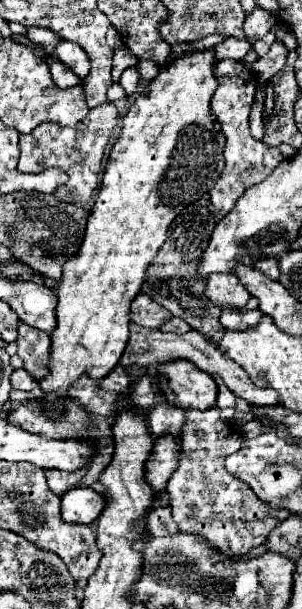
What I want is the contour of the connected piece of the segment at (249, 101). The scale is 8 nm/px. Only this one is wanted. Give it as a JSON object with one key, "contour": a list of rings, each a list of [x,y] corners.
{"contour":[[[225,59],[225,61],[215,63],[213,75],[219,85],[211,97],[211,111],[215,113],[215,119],[221,125],[221,131],[227,143],[223,147],[225,169],[221,177],[217,179],[217,183],[213,185],[213,189],[209,189],[209,201],[215,207],[215,215],[223,219],[233,209],[237,199],[245,193],[245,189],[249,189],[253,183],[263,181],[279,163],[285,161],[285,155],[279,151],[279,147],[261,145],[261,141],[253,139],[249,131],[249,111],[255,99],[255,89],[257,89],[257,79],[253,77],[253,73],[243,63]]]}

